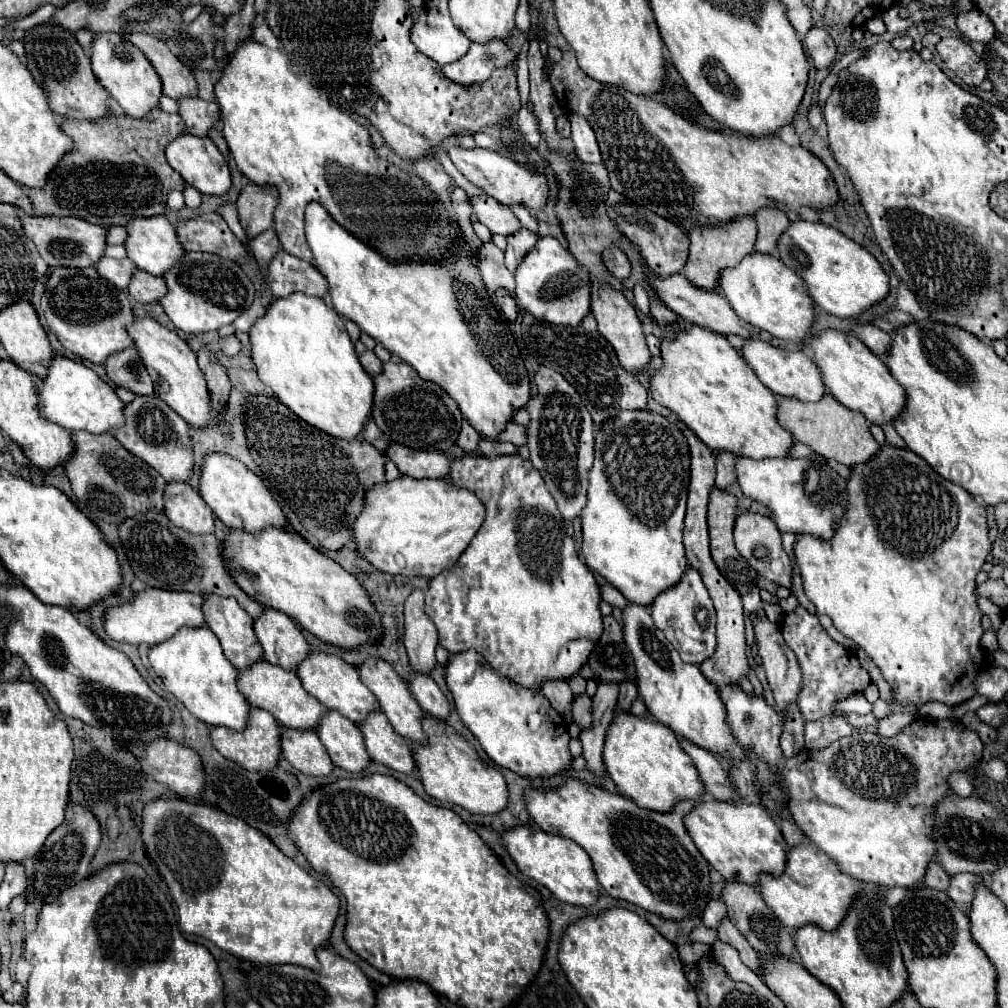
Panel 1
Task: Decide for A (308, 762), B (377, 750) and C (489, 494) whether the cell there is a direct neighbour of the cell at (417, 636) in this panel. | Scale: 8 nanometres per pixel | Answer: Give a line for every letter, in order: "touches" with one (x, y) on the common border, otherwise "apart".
A: apart
B: apart
C: touches (430, 618)

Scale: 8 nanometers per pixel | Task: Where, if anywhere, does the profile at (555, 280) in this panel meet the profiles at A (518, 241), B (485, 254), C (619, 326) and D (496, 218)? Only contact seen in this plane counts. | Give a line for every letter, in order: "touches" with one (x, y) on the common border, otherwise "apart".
A: touches (525, 254)
B: touches (514, 283)
C: touches (589, 294)
D: apart

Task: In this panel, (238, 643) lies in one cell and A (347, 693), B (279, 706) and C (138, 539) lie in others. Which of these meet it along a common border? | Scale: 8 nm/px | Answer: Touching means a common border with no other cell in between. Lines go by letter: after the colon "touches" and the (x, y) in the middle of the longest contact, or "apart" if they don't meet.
A: apart
B: touches (250, 664)
C: touches (233, 598)

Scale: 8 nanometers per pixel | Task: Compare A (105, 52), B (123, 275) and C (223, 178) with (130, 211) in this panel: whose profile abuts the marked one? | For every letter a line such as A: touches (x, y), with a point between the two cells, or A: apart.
A: touches (142, 116)
B: apart
C: touches (167, 159)

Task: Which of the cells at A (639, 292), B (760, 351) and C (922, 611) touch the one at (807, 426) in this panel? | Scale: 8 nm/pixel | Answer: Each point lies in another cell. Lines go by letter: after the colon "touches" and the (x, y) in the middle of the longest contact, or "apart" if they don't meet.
A: apart
B: touches (801, 399)
C: touches (867, 459)

